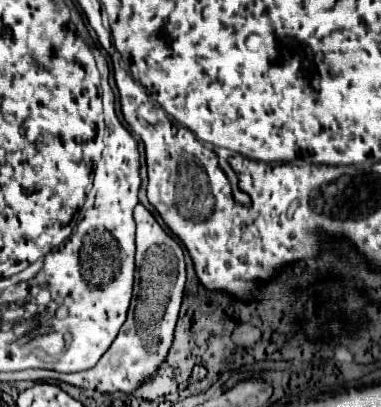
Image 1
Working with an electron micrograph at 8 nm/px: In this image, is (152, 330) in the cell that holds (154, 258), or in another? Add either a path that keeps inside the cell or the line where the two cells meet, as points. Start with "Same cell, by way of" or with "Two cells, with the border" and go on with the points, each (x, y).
Same cell, by way of (156, 294)

